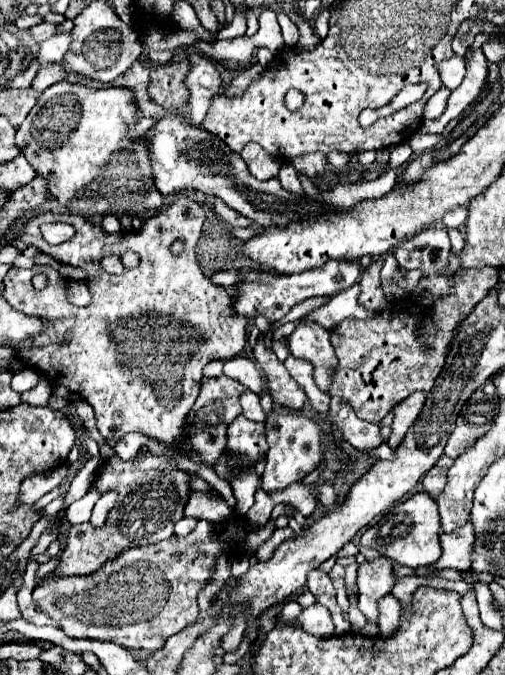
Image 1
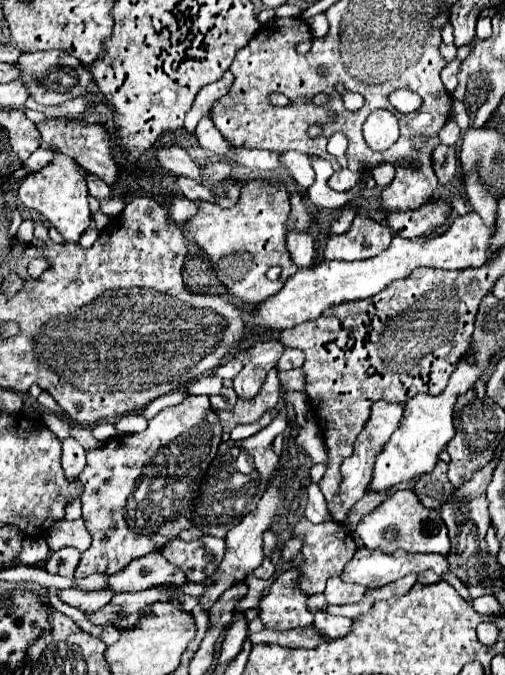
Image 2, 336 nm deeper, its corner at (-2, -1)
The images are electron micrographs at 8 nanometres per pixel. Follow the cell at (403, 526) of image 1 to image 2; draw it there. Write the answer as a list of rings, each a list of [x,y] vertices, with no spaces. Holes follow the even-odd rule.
[[[397,490],[383,504],[379,504],[373,512],[369,512],[357,526],[355,534],[361,538],[365,548],[379,548],[383,552],[435,552],[441,556],[449,554],[449,536],[447,526],[441,520],[437,510],[425,508],[413,490]]]

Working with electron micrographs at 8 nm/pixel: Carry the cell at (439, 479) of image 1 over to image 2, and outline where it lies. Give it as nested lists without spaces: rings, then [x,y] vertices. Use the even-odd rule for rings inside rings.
[[[437,462],[437,466],[429,472],[423,474],[417,482],[413,492],[421,500],[423,506],[427,508],[441,508],[453,494],[453,486],[447,480],[447,462]]]

